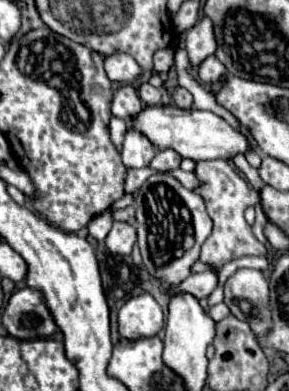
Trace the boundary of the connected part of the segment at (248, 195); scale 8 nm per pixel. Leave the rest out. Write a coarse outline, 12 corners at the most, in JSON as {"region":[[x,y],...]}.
{"region":[[227,160],[197,162],[213,232],[201,262],[217,270],[267,254],[243,212],[259,204]]}

